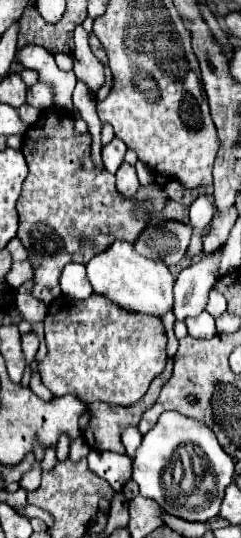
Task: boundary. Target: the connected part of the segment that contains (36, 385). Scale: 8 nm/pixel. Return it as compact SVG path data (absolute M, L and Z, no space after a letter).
M32 375L32 379L30 379L30 389L32 389L38 397L42 397L44 401L50 401L50 399L52 399L52 393L42 385L42 381L40 381L38 375Z

